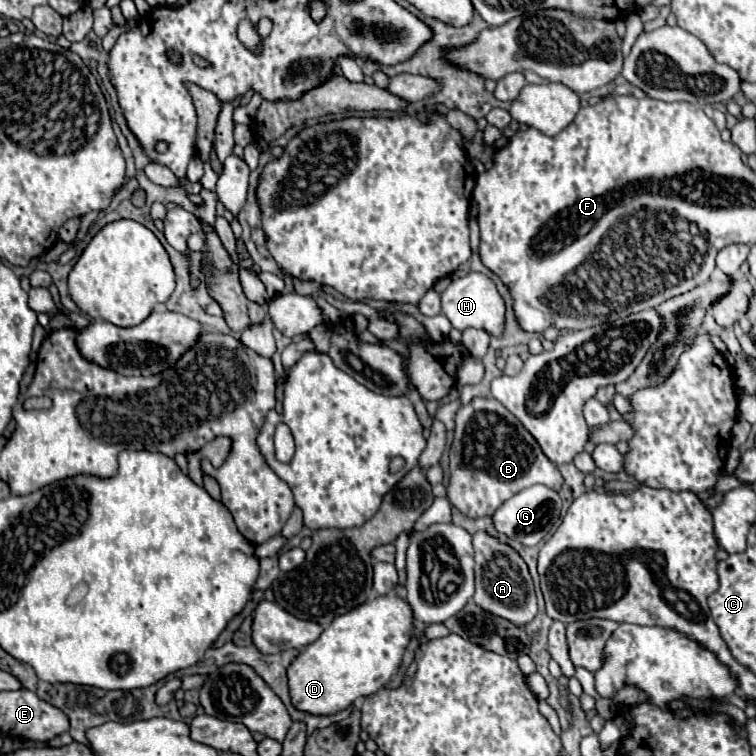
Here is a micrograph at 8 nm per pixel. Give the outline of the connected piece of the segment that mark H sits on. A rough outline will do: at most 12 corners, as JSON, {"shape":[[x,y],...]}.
{"shape":[[483,273],[453,279],[441,307],[459,331],[501,335],[505,303]]}

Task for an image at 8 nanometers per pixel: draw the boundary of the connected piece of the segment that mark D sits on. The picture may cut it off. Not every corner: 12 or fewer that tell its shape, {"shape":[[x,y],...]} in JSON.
{"shape":[[397,595],[335,617],[287,667],[293,707],[335,715],[399,671]]}

